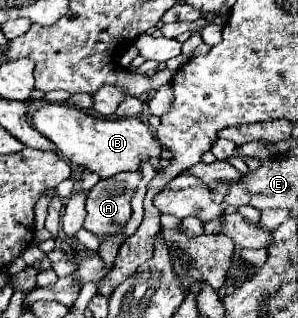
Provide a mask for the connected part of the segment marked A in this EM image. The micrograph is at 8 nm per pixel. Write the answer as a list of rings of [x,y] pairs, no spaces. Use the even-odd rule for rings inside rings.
[[[125,171],[109,179],[101,179],[87,195],[87,217],[85,217],[83,227],[95,233],[97,237],[119,233],[131,219],[131,199],[139,183],[141,183],[141,171]]]

